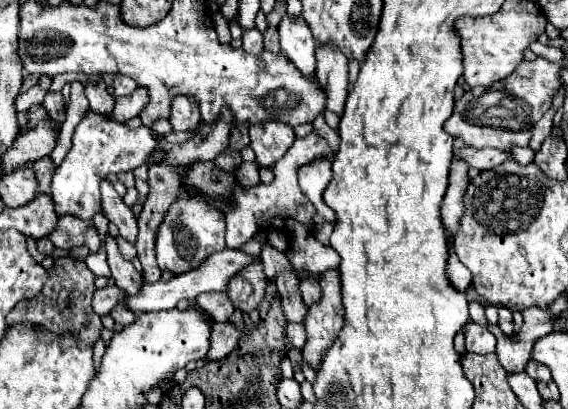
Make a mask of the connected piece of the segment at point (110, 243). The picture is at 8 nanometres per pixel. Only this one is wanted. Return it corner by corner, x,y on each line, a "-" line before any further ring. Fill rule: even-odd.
107,236
105,240
105,248
107,248
107,262
111,268
111,274
115,278
115,284
127,294
139,294
141,286
143,286
143,276
135,270
135,266
127,260
121,258
119,250
117,250
117,242
113,236

